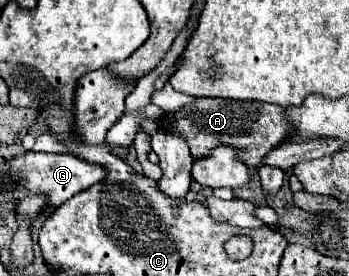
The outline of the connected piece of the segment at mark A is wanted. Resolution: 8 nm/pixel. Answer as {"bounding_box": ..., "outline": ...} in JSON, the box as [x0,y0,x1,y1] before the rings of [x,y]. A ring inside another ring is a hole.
{"bounding_box":[165,98,295,168],"outline":[[[197,98],[187,110],[165,116],[171,128],[185,136],[193,158],[203,158],[211,148],[229,144],[241,148],[239,158],[251,168],[259,168],[263,158],[281,142],[295,134],[295,128],[287,120],[283,108],[265,102],[243,102],[243,100],[221,100],[221,98]]]}

